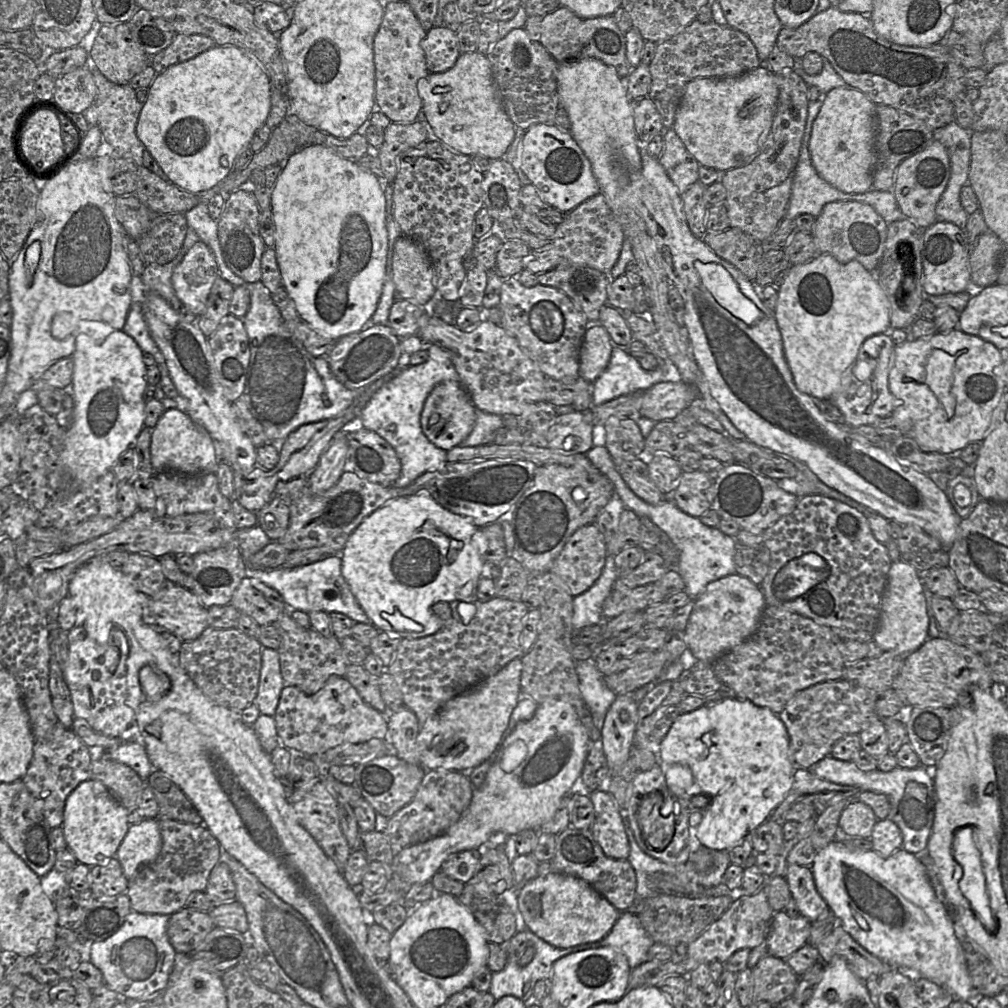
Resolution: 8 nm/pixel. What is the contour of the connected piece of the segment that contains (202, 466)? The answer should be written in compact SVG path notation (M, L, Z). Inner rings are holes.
M167 409L152 429L151 463L156 472L169 471L184 476L196 476L217 471L213 439L206 429L195 423L188 413Z

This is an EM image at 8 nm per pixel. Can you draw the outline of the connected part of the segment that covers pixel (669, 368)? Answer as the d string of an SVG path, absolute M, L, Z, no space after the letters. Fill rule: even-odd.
M614 346L607 368L592 383L593 406L630 393L643 392L660 382L679 380L678 370L668 357L658 362L655 370L646 371L636 358L623 348Z

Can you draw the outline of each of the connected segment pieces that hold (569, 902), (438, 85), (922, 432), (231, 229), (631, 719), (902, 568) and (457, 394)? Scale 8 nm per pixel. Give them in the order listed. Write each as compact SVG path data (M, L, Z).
M557 872L538 875L526 883L518 890L517 904L526 929L557 948L603 939L621 913L586 881Z
M479 52L462 53L455 66L446 72L430 73L418 81L422 99L422 120L430 133L463 155L484 156L491 160L503 158L515 138L516 126L509 118L495 84L488 57Z
M959 328L895 346L888 388L895 398L891 417L902 436L913 439L921 450L943 455L958 455L969 444L982 443L991 425L993 411L1006 391L1003 380L994 373L994 368L1003 362L1000 350L993 344Z
M237 189L229 194L218 222L218 237L227 266L245 282L261 280L261 258L266 246L260 236L260 209L254 192Z
M617 695L605 715L601 730L603 751L609 768L620 766L628 760L637 720L638 704L632 695Z
M902 559L892 562L873 641L884 651L907 655L928 639L929 619L921 574Z
M446 380L438 383L427 396L420 423L425 436L446 451L459 446L472 432L476 422L476 407L460 382Z

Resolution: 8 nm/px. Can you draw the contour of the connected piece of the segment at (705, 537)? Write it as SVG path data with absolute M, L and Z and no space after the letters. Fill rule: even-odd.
M593 446L587 453L591 463L613 484L614 495L619 497L626 509L638 517L647 517L664 531L679 552L677 571L684 580L684 592L695 600L706 586L717 579L736 573L734 554L738 547L735 538L721 532L718 528L704 525L698 517L683 512L675 503L666 498L659 504L652 505L640 499L624 482L618 473L612 457L605 446Z

